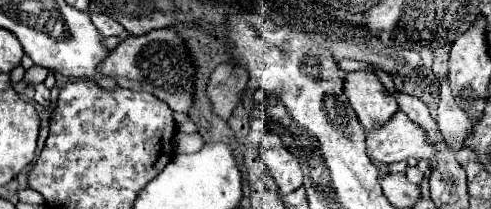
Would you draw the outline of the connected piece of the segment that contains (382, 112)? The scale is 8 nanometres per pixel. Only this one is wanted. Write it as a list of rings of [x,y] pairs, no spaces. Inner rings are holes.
[[[370,69],[346,73],[344,93],[364,129],[380,127],[380,123],[398,111],[396,97],[386,91],[378,75]]]

